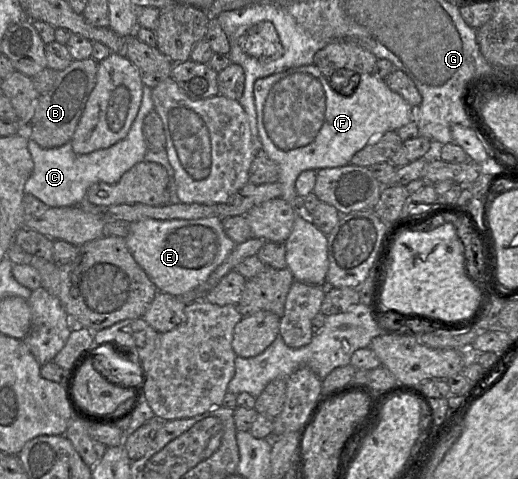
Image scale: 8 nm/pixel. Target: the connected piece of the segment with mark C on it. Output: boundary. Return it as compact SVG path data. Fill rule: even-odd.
M144 84L141 106L127 136L108 148L87 154L76 154L70 142L60 147L43 148L29 139L28 150L33 159L34 168L25 183L24 192L37 197L48 207L67 207L83 203L88 188L95 183L118 182L126 171L144 160L148 148L143 136L143 122L152 110L154 110L152 88Z

